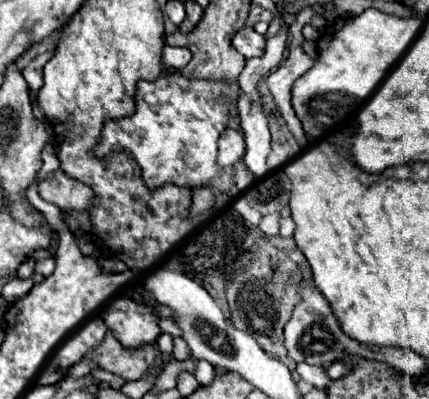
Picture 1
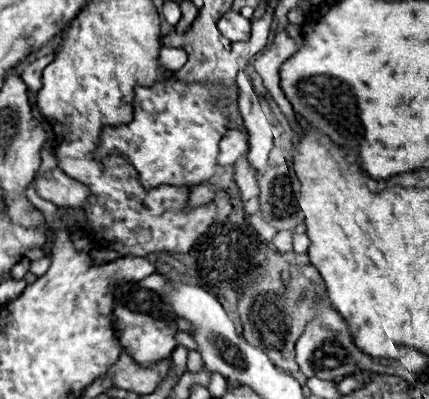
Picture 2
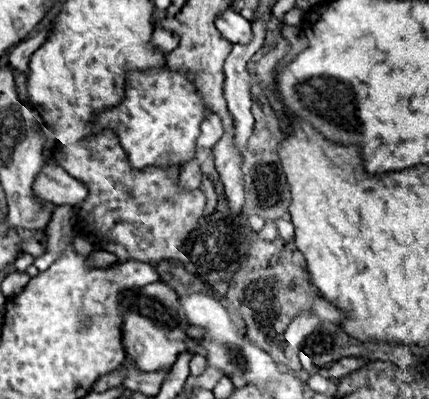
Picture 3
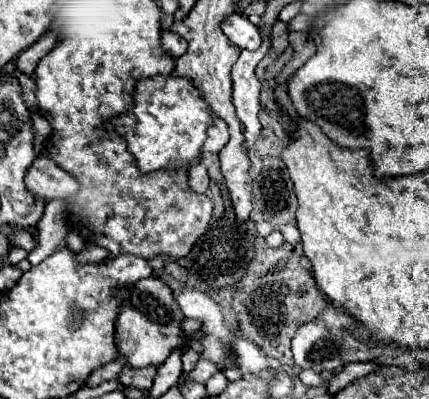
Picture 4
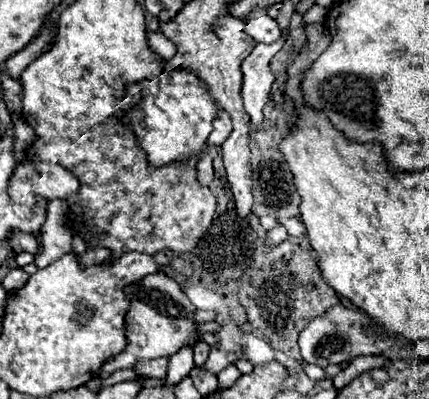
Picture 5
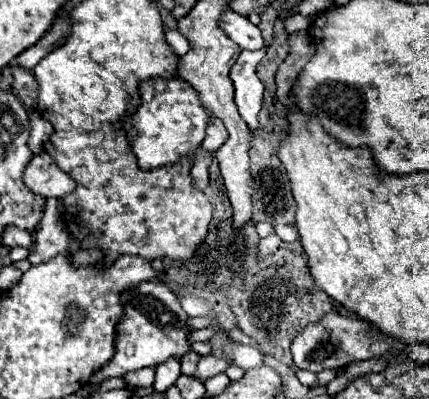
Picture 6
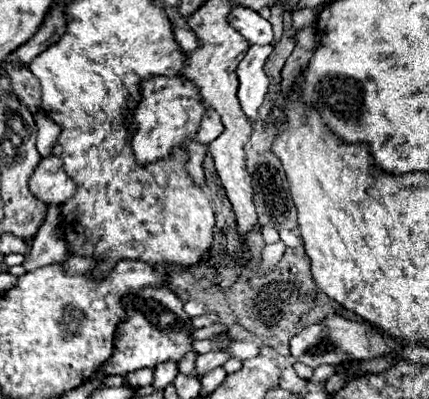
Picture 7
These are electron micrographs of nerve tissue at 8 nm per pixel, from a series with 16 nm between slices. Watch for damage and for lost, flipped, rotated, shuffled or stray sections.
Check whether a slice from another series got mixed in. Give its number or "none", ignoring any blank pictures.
none

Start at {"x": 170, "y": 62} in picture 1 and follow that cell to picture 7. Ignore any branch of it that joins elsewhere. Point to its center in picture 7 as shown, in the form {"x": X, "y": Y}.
{"x": 187, "y": 41}

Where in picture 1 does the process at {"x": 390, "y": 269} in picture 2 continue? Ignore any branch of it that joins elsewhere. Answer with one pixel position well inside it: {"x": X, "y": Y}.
{"x": 398, "y": 255}

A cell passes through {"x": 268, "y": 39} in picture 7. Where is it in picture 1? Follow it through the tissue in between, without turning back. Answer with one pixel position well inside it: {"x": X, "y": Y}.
{"x": 248, "y": 43}

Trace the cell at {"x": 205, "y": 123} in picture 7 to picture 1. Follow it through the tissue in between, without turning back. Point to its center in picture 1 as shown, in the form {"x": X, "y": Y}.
{"x": 232, "y": 146}

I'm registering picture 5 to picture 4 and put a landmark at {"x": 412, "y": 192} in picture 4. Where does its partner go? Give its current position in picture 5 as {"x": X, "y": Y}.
{"x": 424, "y": 188}

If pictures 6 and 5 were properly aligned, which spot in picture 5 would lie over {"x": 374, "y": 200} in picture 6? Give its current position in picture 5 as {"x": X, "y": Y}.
{"x": 386, "y": 196}

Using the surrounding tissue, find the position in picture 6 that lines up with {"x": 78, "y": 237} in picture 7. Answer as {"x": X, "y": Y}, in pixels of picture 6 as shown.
{"x": 80, "y": 231}

